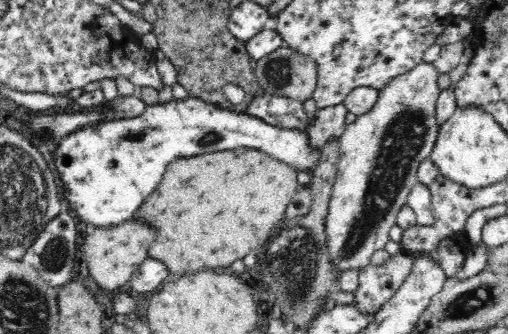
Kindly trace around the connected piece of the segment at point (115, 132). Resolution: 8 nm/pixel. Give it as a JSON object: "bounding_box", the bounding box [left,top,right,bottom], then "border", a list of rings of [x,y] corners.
{"bounding_box":[57,98,321,229],"border":[[[201,98],[175,99],[164,103],[146,105],[141,115],[128,118],[98,121],[93,127],[83,126],[57,141],[57,167],[64,183],[64,195],[73,210],[73,216],[83,229],[92,227],[115,227],[129,221],[133,213],[145,203],[145,199],[157,189],[165,169],[177,157],[193,157],[223,149],[251,147],[259,149],[288,163],[298,171],[312,173],[321,161],[321,148],[309,142],[309,132],[303,128],[282,128],[264,122],[263,119],[249,112],[226,110],[217,104],[206,102]]]}

